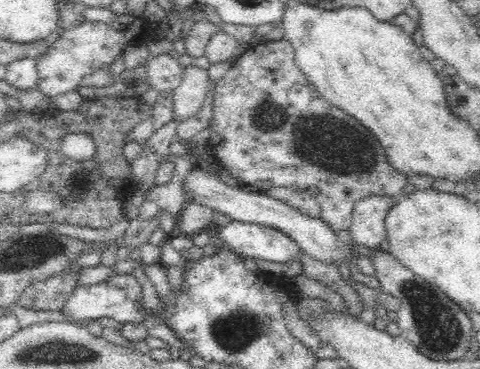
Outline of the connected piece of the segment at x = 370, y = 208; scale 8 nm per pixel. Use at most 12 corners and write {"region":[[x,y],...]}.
{"region":[[372,195],[358,201],[346,235],[378,248],[397,198]]}

